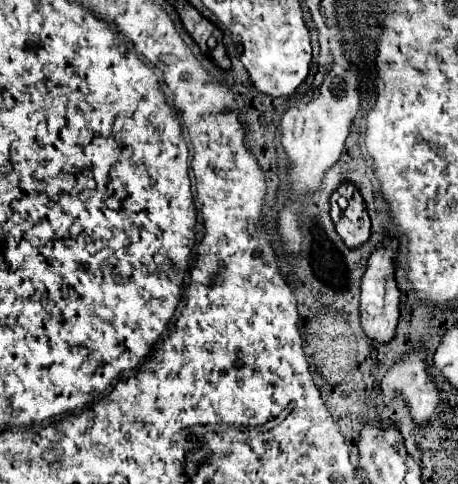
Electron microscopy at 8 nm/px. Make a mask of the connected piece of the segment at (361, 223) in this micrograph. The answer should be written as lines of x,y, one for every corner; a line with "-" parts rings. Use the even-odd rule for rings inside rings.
349,182
341,184
331,196
331,220
347,248
355,250
369,240
371,222
365,202
357,188

